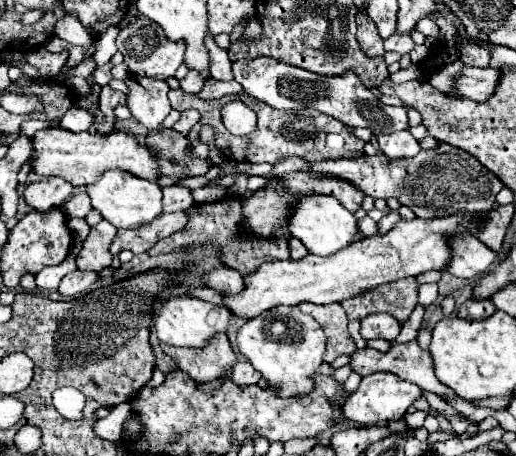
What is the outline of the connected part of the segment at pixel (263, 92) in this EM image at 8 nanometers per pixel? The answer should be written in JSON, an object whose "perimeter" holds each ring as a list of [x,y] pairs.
{"perimeter":[[[254,58],[254,60],[238,60],[232,64],[236,82],[244,88],[244,92],[260,102],[266,102],[278,110],[300,110],[314,108],[332,118],[338,118],[346,126],[368,128],[372,134],[392,134],[408,128],[406,108],[402,106],[384,106],[378,98],[358,80],[354,72],[346,72],[344,76],[320,76],[296,66],[282,64],[272,58]]]}

